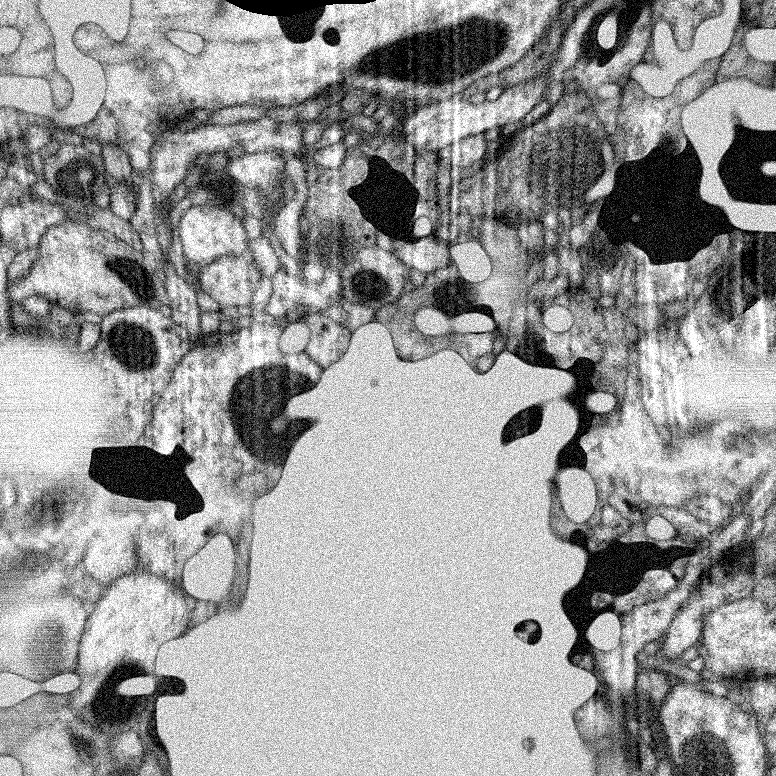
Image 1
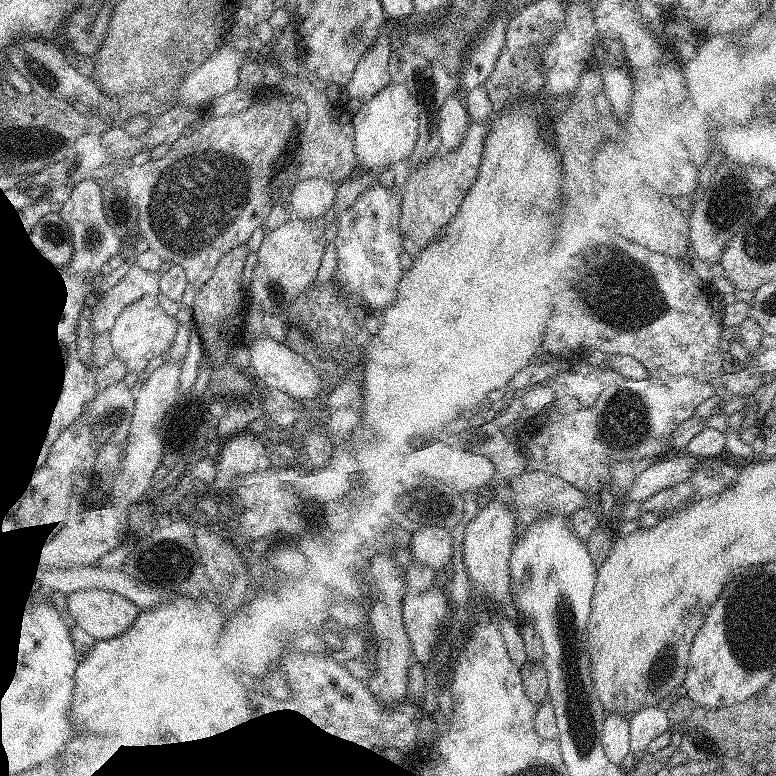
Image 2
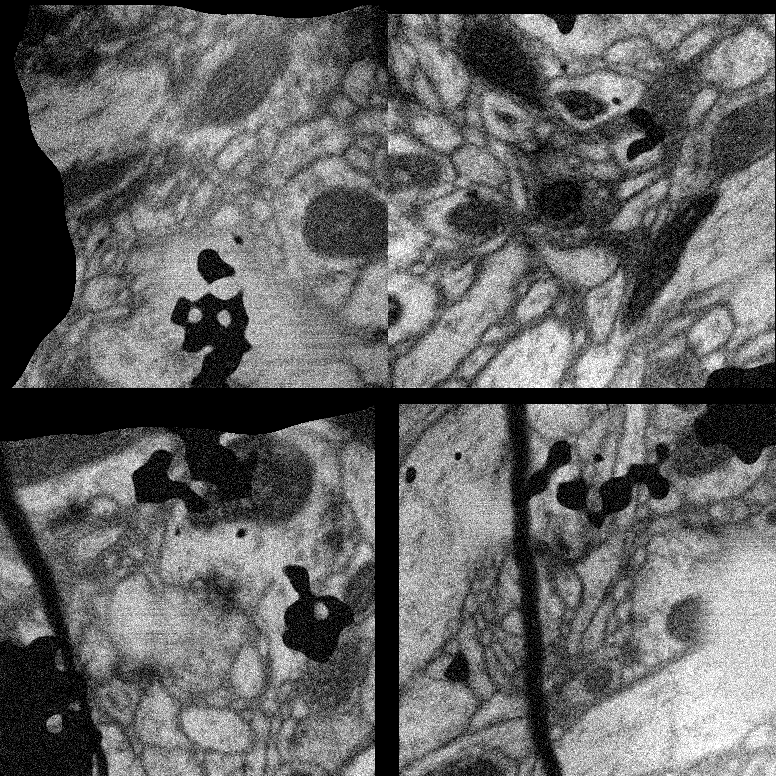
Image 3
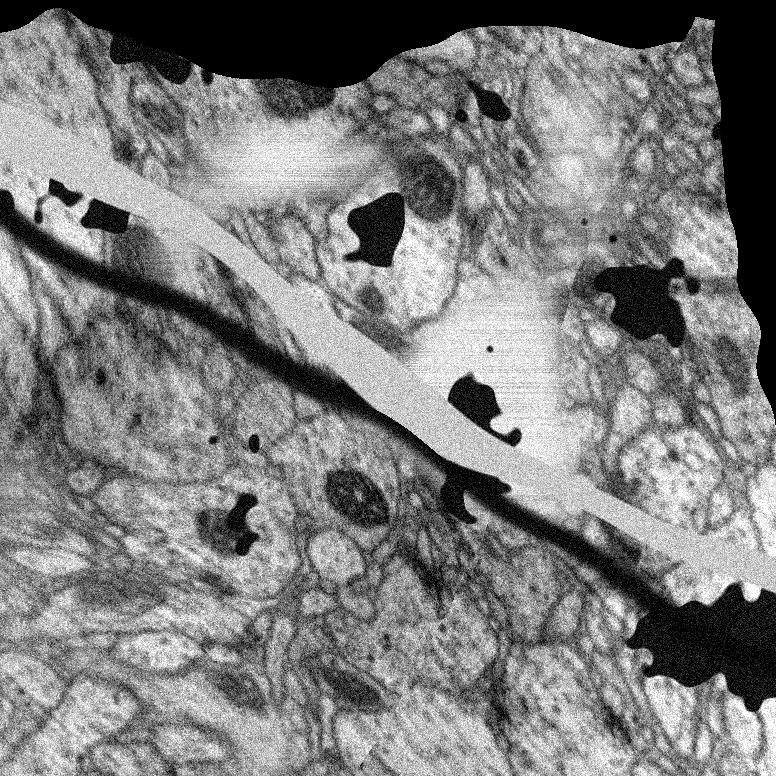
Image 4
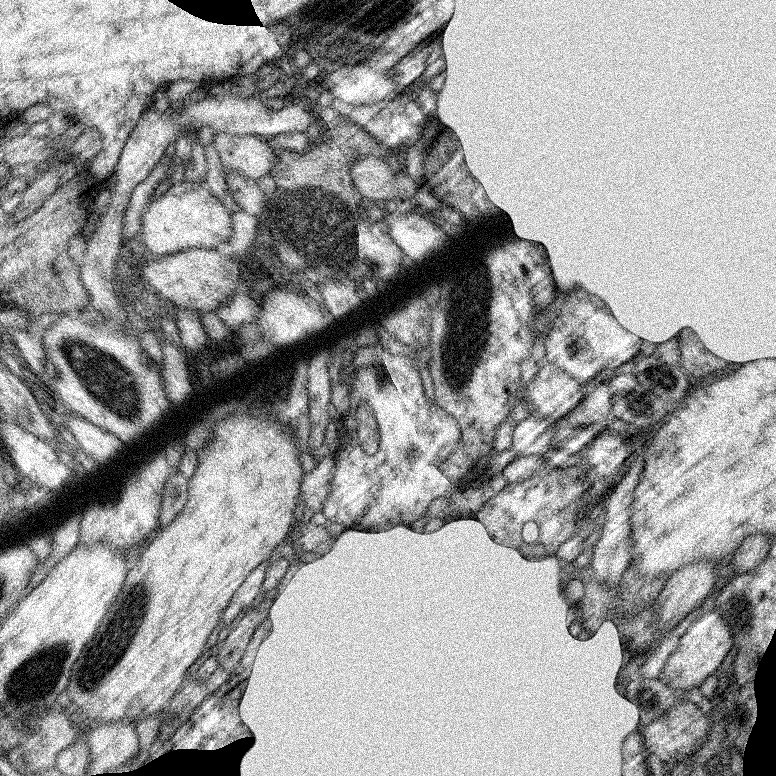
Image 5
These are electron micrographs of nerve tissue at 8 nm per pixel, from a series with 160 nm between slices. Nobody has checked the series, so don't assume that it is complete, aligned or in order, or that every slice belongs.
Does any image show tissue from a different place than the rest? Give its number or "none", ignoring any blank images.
4

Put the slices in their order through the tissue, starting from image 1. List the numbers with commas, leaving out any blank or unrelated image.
1, 5, 3, 2

